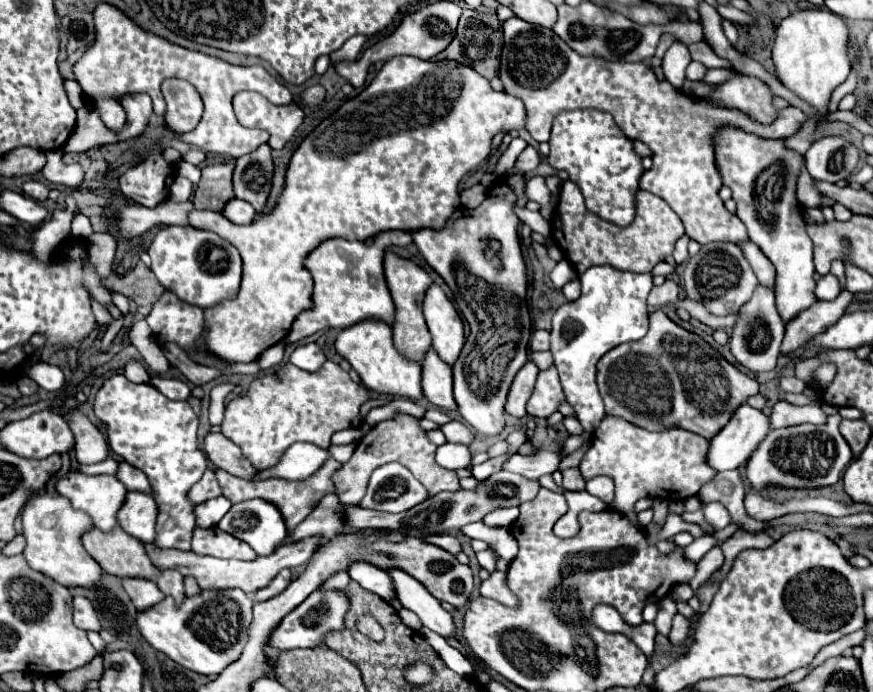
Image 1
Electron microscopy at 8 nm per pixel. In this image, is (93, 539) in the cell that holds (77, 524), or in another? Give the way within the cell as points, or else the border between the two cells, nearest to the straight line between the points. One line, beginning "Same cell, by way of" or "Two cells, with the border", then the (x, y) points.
Two cells, with the border (92, 526), (83, 533), (81, 541), (87, 553), (101, 566), (102, 571)

